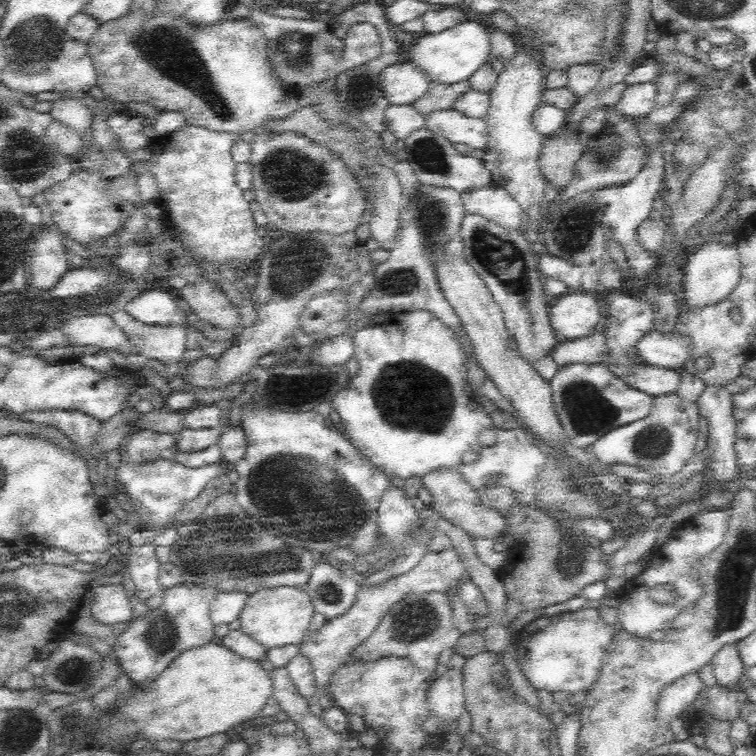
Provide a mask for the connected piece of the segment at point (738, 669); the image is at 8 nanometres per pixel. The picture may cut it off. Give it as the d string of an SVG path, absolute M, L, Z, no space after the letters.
M728 644L726 648L722 648L714 660L710 662L714 676L716 676L716 686L722 688L738 688L738 682L742 680L746 666L736 650L736 644Z

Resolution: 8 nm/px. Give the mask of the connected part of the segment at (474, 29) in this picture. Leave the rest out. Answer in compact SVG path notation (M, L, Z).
M464 22L444 32L426 34L418 38L416 44L410 44L412 46L410 62L416 68L420 68L420 72L424 72L434 84L466 82L468 76L474 76L474 72L478 72L478 68L482 68L482 64L486 64L492 54L490 52L490 32L492 28L482 28L480 24Z

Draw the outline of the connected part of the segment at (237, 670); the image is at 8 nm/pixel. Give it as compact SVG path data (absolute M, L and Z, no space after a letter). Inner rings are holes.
M210 642L202 648L190 648L178 654L156 680L146 686L136 686L128 696L112 704L112 708L106 710L110 716L104 726L108 736L128 738L116 742L116 748L120 748L122 742L130 746L138 736L154 740L150 744L184 744L186 740L240 728L238 724L258 716L270 696L274 696L270 672L262 670L258 662Z

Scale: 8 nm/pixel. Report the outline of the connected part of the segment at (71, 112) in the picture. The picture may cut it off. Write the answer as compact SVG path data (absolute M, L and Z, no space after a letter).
M72 96L72 98L60 98L60 100L54 100L52 102L52 108L50 108L50 114L54 120L66 124L68 128L76 130L82 138L86 134L90 134L90 122L92 122L92 112L90 108L84 104L84 100Z

